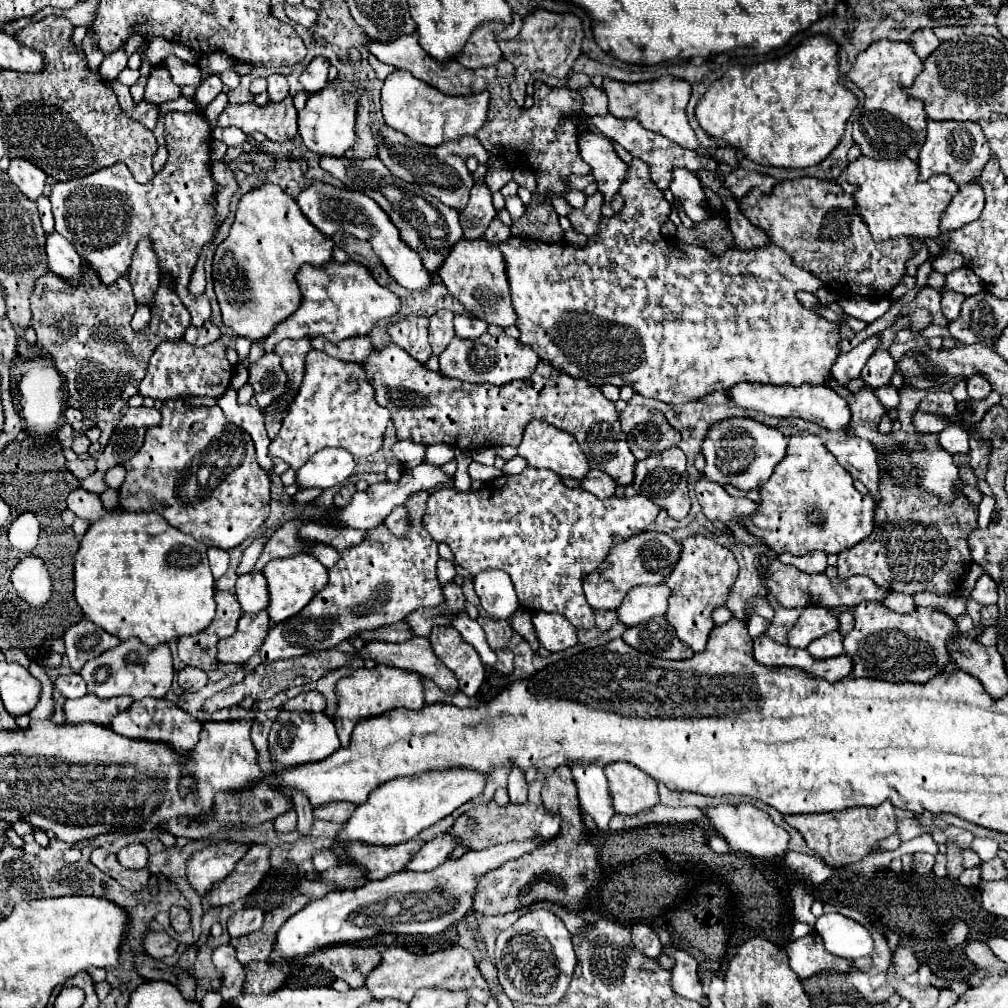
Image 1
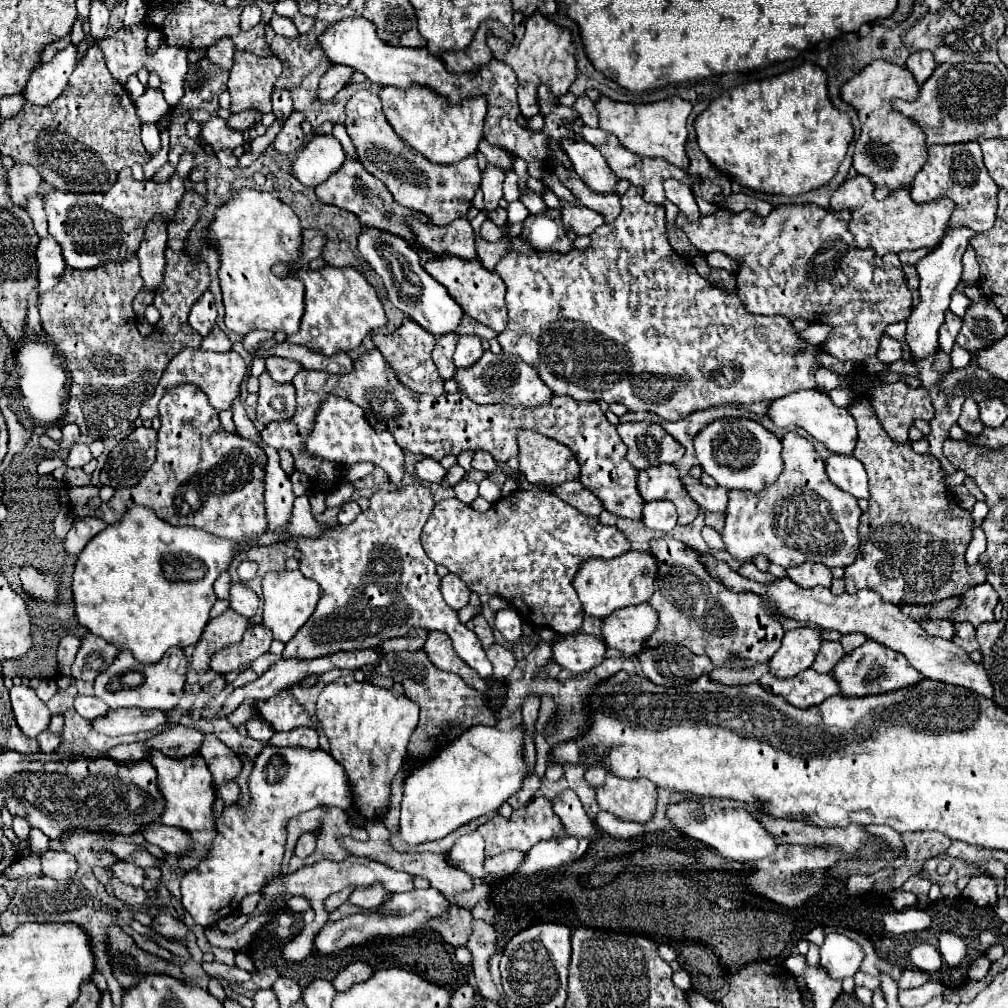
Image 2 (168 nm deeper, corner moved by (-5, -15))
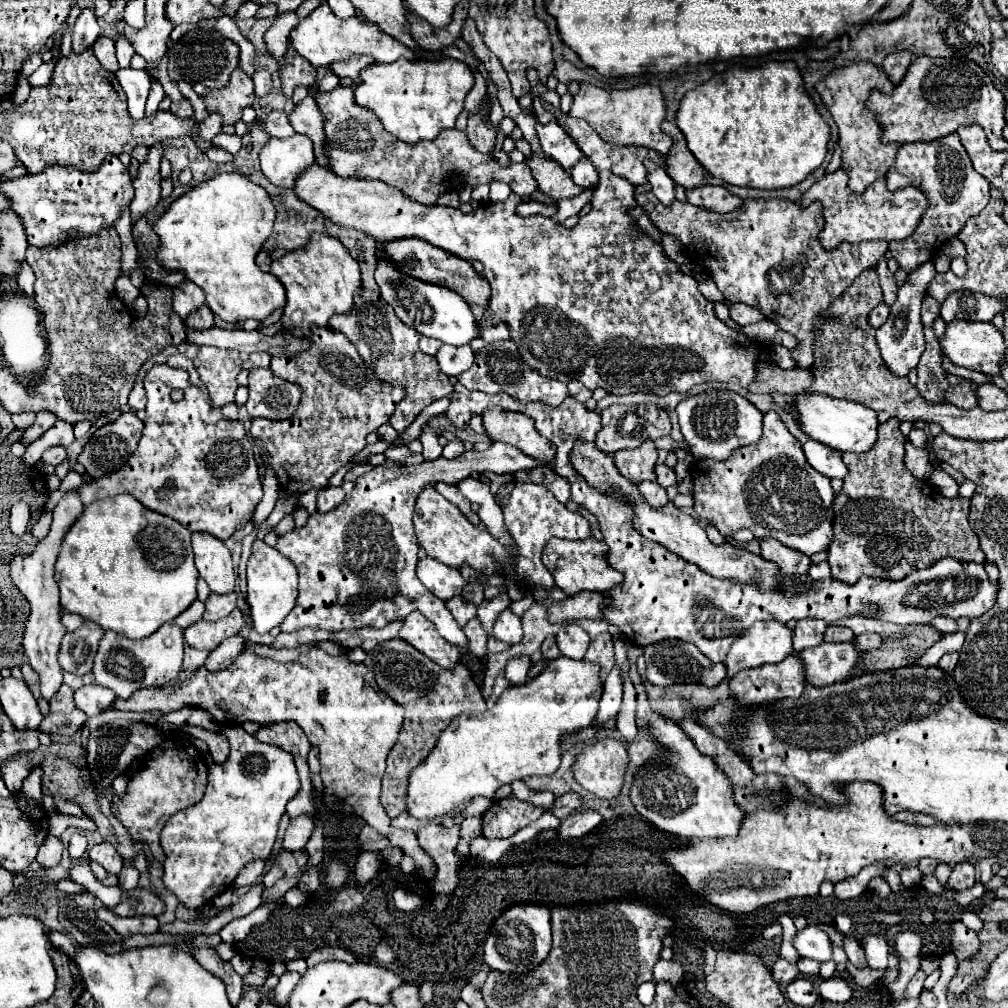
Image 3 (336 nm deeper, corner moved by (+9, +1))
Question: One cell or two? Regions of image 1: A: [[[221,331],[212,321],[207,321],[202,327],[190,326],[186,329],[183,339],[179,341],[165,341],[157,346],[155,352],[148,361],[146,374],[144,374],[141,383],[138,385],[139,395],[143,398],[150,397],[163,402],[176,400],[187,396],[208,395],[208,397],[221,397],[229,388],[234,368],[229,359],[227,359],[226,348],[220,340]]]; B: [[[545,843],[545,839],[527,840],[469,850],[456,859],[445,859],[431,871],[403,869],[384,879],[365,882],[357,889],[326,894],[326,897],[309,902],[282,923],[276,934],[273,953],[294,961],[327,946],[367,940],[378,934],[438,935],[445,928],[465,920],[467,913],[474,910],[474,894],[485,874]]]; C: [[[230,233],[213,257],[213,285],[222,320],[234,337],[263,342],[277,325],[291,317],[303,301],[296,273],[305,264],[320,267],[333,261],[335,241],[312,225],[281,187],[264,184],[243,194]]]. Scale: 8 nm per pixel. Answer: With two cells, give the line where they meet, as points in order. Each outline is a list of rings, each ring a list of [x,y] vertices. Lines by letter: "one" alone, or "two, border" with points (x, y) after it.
A: two, border (183, 338), (189, 344), (196, 346), (202, 346), (213, 340), (219, 340)
B: one
C: one

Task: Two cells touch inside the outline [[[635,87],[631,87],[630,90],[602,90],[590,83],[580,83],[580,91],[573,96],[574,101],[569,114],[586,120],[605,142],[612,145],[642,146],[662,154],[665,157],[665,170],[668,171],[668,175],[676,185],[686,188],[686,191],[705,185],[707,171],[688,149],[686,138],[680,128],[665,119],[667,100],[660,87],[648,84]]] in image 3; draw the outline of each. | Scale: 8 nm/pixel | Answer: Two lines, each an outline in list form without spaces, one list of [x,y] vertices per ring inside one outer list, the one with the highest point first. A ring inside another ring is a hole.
[[[580,83],[580,91],[573,96],[569,114],[586,120],[605,142],[612,145],[642,146],[665,157],[673,143],[661,127],[667,114],[667,100],[658,85],[635,87],[630,90],[602,90],[590,83]]]
[[[663,120],[662,131],[673,140],[672,147],[665,156],[665,170],[675,184],[686,188],[705,185],[705,177],[708,174],[694,154],[687,146],[686,138],[680,128],[668,120]]]

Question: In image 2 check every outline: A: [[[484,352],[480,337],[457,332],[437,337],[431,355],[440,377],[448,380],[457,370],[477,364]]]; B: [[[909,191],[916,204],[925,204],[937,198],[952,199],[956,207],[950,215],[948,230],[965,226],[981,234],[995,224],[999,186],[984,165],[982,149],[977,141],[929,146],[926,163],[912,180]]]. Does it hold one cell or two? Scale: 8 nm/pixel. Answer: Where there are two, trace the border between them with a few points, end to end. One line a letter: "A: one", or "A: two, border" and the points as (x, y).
A: two, border (460, 334), (452, 354), (456, 370)
B: one

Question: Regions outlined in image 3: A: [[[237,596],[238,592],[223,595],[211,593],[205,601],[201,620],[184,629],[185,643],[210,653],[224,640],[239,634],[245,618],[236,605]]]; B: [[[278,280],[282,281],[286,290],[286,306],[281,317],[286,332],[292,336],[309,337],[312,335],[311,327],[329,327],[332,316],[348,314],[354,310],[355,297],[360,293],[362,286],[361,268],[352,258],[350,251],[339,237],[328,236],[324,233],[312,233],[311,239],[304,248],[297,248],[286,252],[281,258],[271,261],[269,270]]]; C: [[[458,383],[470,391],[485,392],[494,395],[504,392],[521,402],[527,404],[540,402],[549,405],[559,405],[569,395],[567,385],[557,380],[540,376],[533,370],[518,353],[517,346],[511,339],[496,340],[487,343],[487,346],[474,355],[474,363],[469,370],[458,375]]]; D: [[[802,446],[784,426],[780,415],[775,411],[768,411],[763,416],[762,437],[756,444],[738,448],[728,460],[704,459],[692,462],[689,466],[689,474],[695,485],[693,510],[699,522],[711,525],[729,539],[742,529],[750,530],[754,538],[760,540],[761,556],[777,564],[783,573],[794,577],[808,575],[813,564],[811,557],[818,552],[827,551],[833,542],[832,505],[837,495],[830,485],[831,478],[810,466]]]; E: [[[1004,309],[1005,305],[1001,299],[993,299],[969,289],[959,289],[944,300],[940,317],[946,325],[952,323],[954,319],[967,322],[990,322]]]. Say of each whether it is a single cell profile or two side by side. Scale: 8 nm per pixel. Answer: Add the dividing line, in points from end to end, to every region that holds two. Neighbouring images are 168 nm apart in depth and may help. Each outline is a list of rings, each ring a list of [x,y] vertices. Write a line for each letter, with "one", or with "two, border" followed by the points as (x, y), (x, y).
A: two, border (237, 607), (223, 618), (215, 621), (201, 619)
B: one
C: one
D: two, border (760, 541), (764, 538), (774, 537), (785, 545), (801, 551), (810, 557)
E: one

